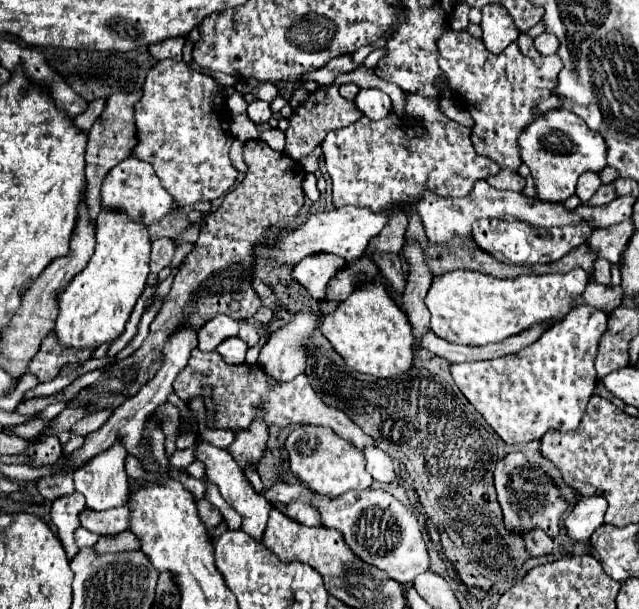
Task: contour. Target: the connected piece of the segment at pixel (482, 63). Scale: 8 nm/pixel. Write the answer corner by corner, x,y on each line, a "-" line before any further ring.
449,30
437,40
439,66
449,76
449,86
465,102
463,108
473,116
471,142
477,154
491,158
501,168
517,170
521,166
521,154
517,152
517,136
525,124
541,112
563,108
561,96
553,92
557,88
557,74
561,72
559,56
529,58
521,54
513,42
501,54
491,54
481,40
473,38
467,30

